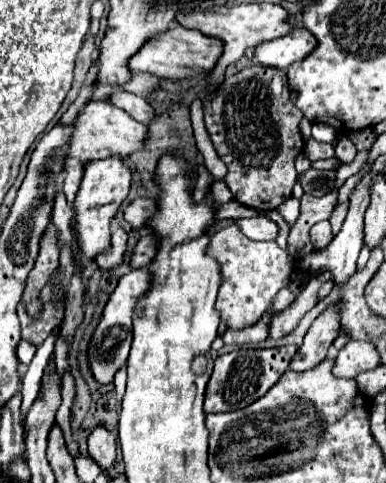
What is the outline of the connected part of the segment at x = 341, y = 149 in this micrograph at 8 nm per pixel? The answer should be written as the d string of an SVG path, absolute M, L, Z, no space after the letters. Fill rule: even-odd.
M341 135L339 143L335 145L335 157L341 159L343 163L349 163L355 159L355 155L357 155L357 149L355 149L353 141L349 139L349 135Z

